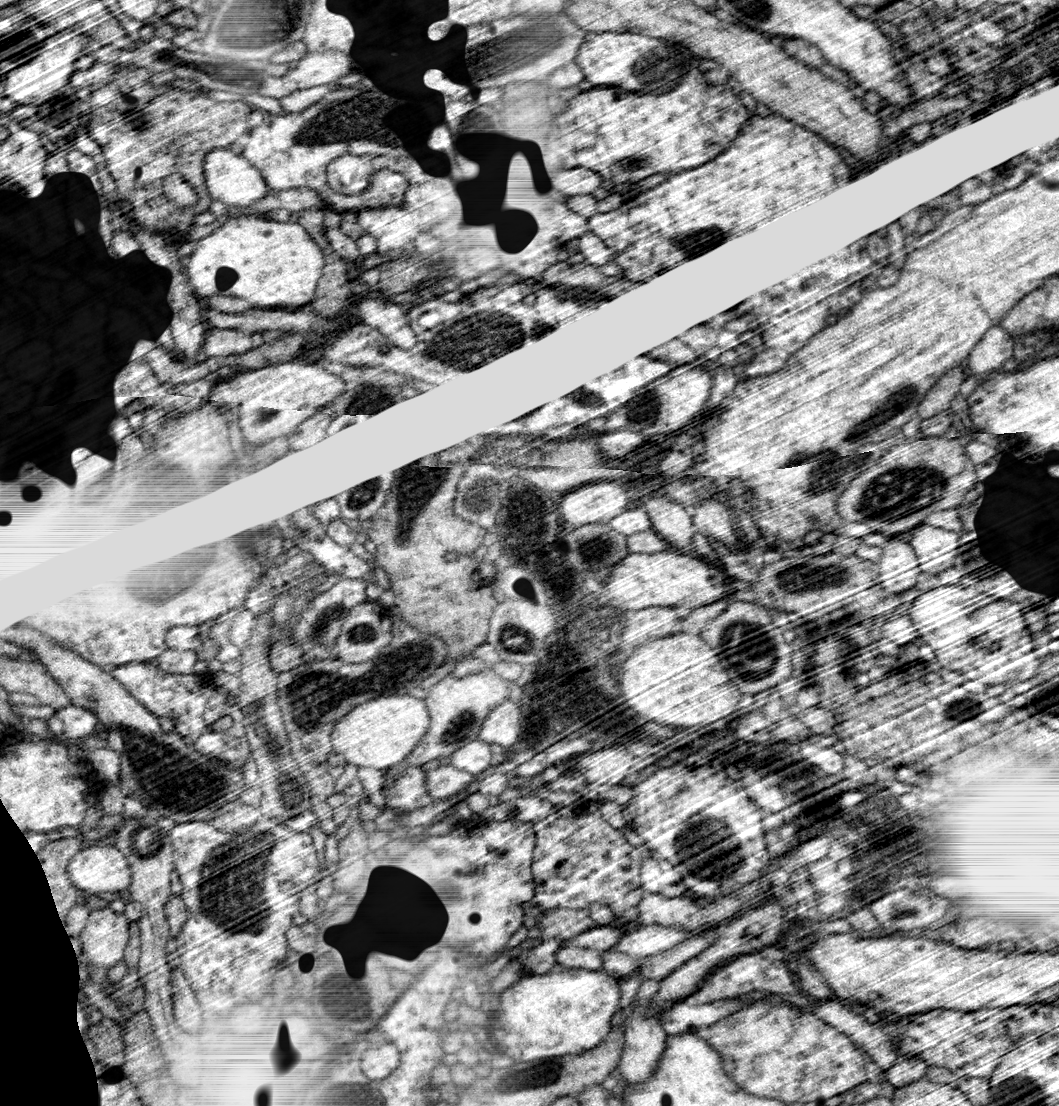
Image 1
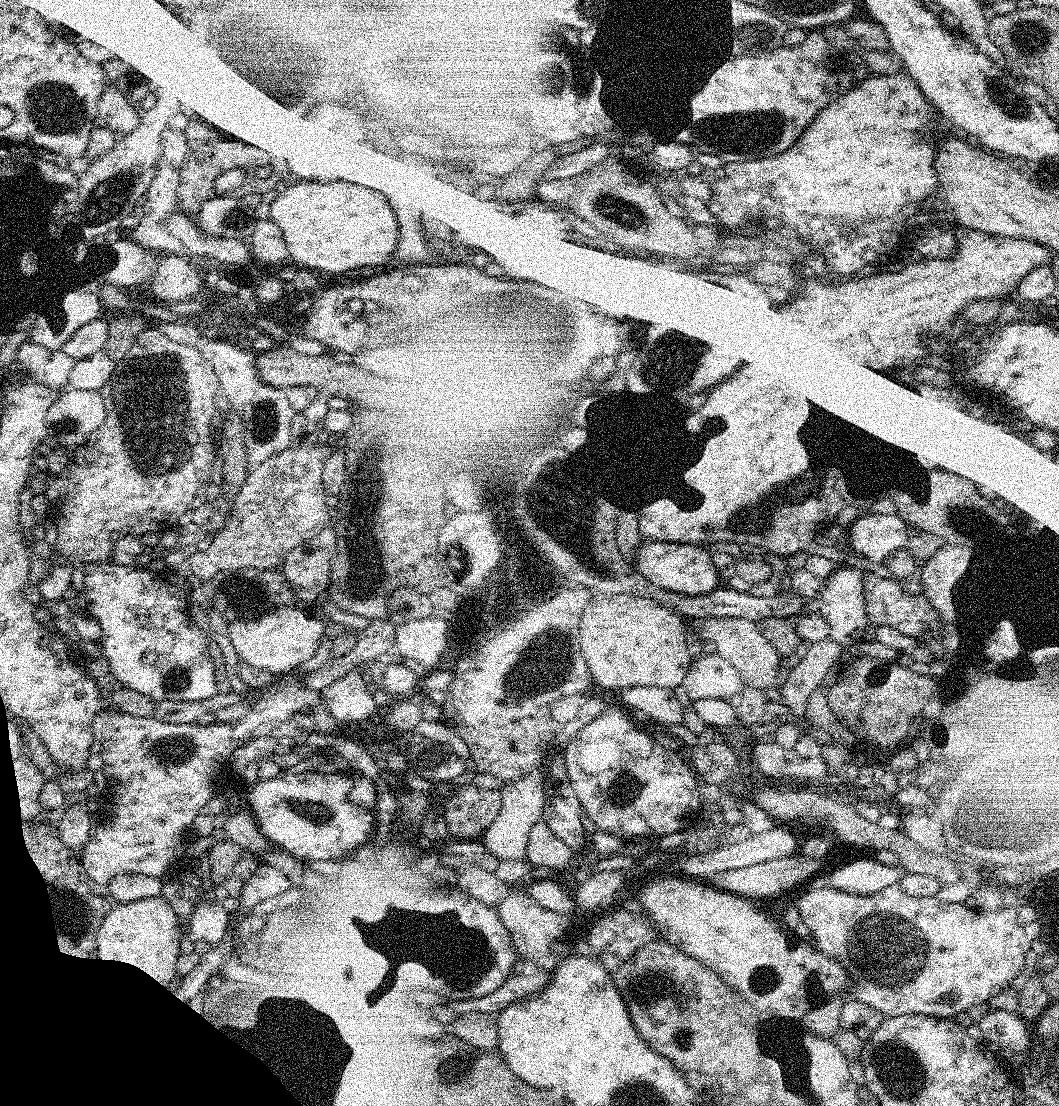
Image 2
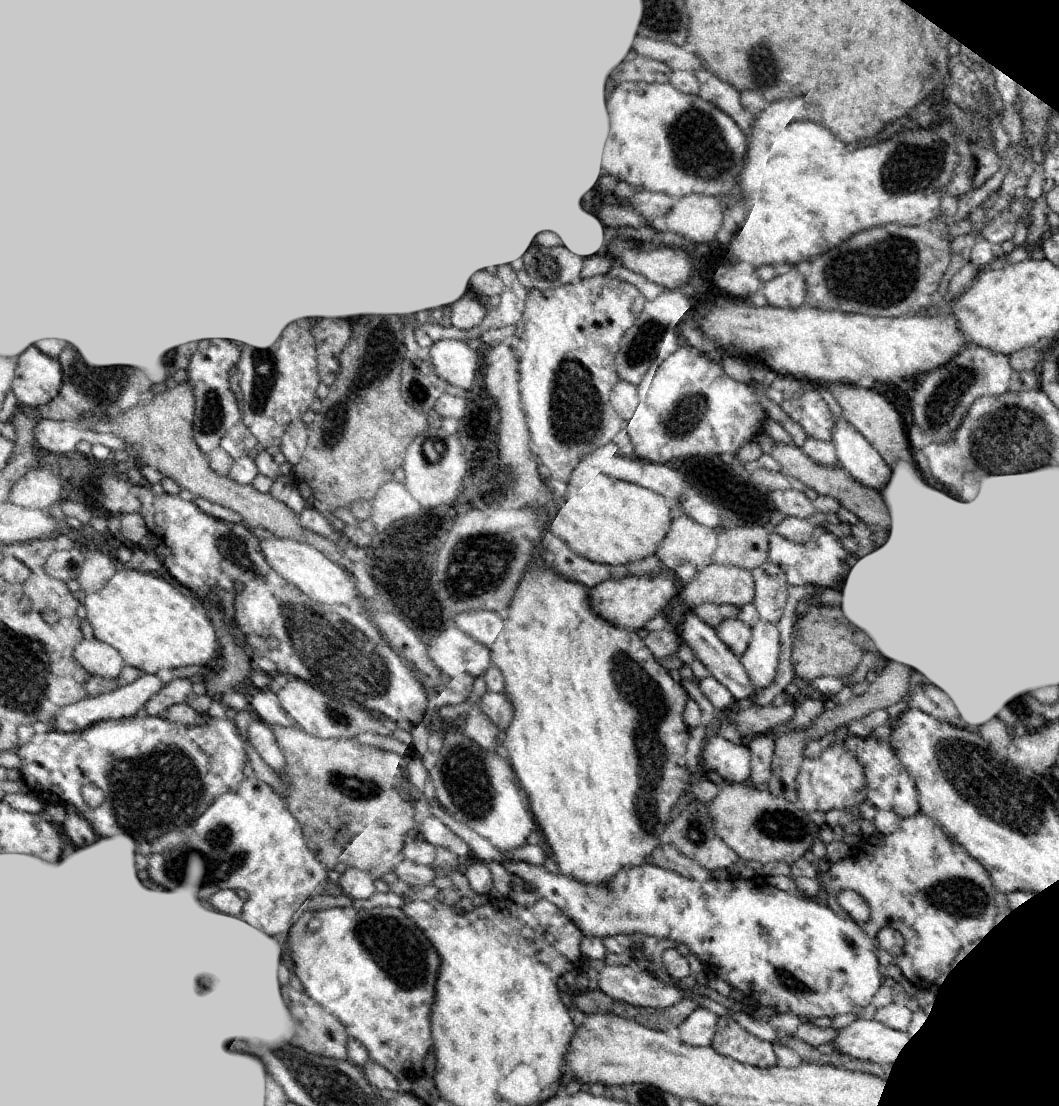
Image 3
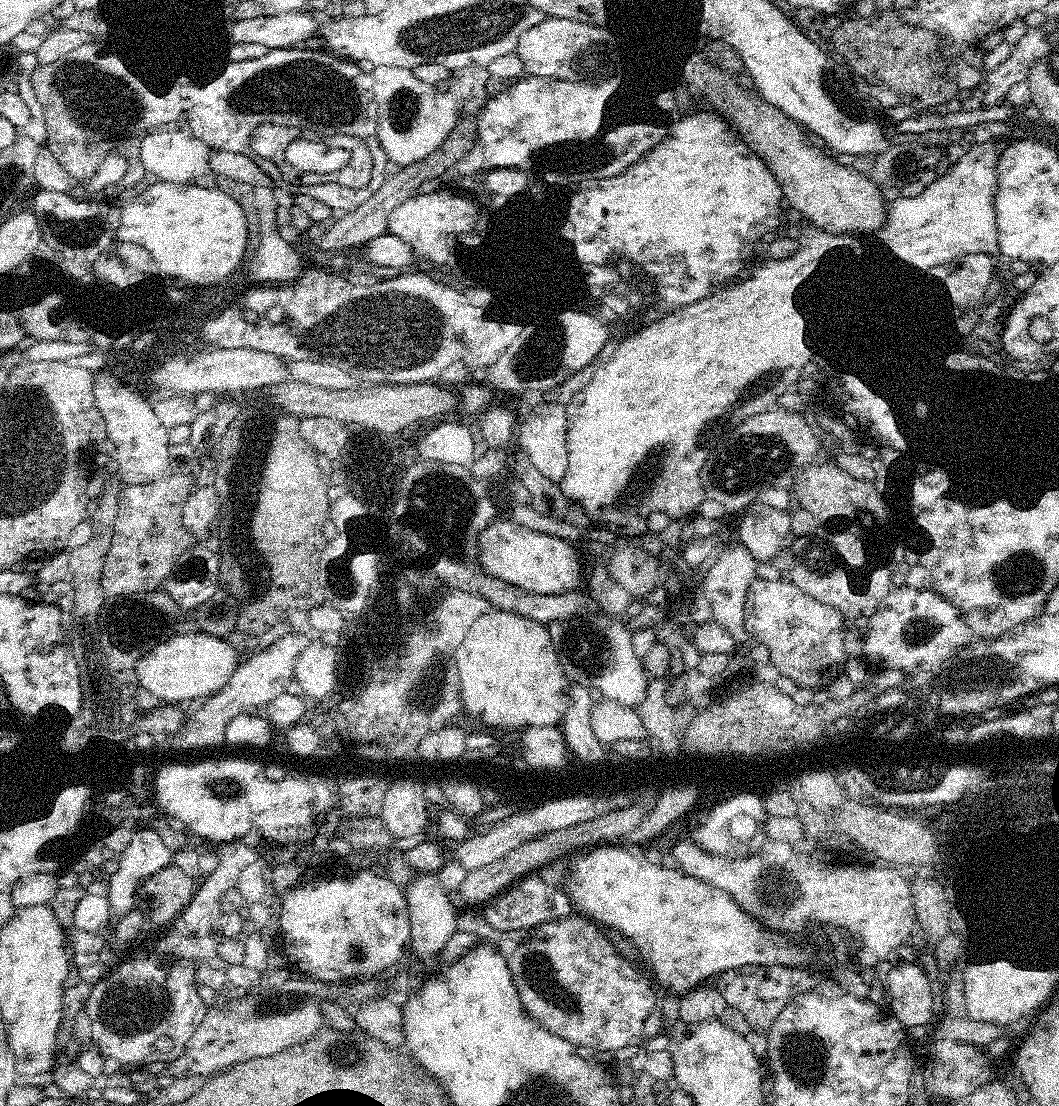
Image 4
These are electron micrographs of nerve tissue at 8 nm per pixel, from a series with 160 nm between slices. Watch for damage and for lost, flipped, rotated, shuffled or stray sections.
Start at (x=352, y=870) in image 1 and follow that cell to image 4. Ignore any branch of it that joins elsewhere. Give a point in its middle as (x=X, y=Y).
(x=264, y=677)

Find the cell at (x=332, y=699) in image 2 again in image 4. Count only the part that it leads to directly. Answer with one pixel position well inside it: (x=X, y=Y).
(x=244, y=735)

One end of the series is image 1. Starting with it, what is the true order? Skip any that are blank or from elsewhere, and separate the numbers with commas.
1, 4, 2, 3

